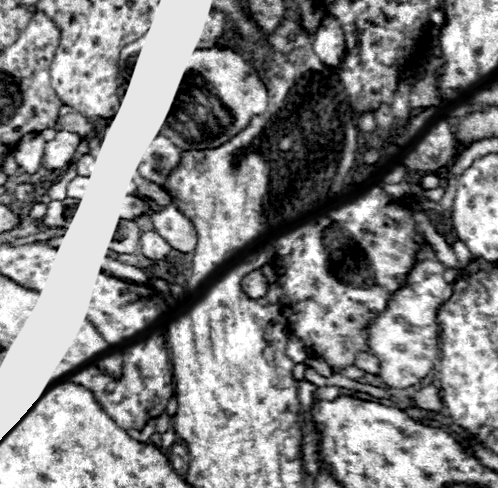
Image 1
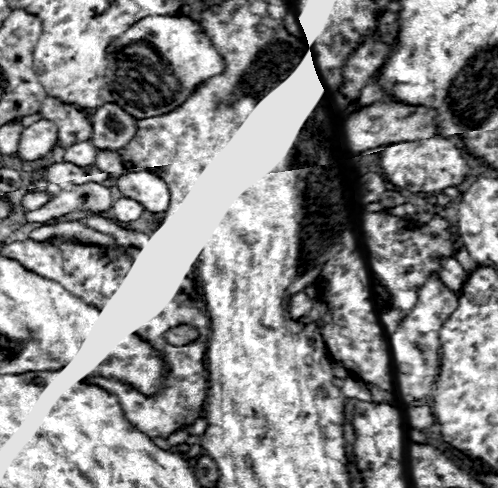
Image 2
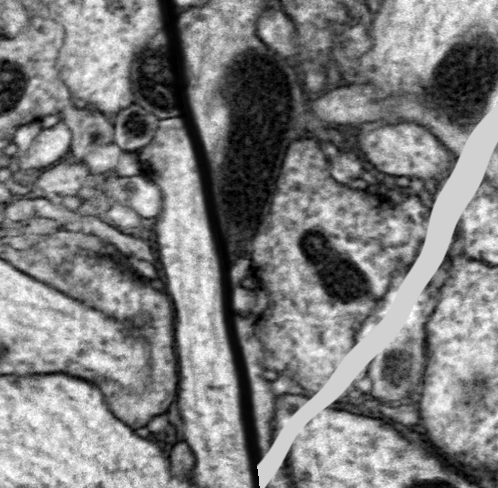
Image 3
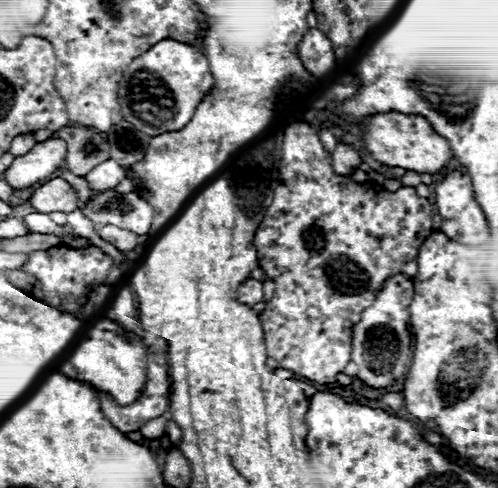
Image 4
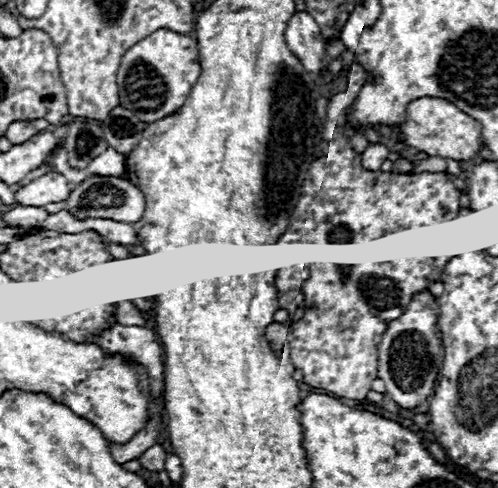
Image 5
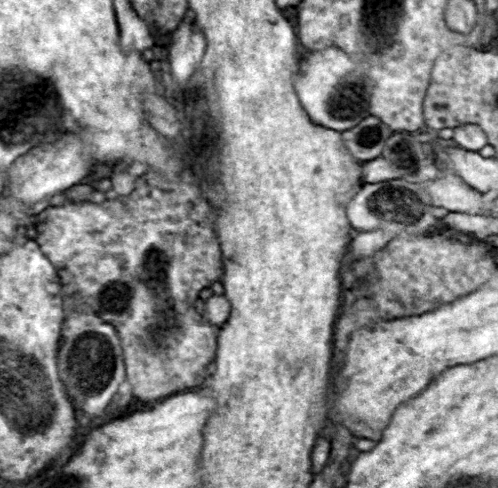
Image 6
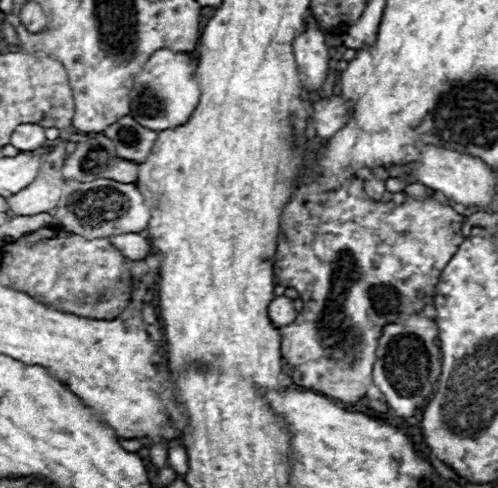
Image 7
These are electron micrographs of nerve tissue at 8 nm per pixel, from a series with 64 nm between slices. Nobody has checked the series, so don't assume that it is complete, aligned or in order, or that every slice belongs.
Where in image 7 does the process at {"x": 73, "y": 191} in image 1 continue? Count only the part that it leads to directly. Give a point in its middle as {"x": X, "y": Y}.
{"x": 44, "y": 194}

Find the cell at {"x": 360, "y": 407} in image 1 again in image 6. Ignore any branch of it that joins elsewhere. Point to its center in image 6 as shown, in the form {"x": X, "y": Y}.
{"x": 134, "y": 472}

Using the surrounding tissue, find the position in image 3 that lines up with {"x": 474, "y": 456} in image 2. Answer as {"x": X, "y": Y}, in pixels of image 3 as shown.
{"x": 461, "y": 451}

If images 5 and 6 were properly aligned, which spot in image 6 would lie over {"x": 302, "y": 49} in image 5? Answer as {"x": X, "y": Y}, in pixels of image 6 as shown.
{"x": 189, "y": 55}

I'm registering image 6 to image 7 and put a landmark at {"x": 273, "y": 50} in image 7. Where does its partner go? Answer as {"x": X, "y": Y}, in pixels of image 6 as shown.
{"x": 224, "y": 50}

